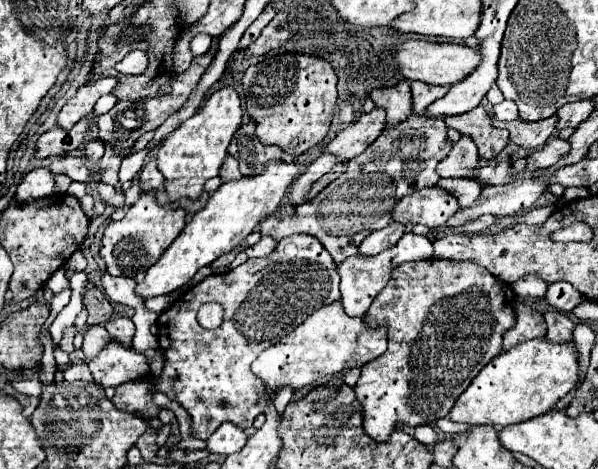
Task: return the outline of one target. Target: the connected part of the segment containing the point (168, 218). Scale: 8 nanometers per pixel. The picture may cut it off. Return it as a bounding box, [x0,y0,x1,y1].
[100,193,186,277]

